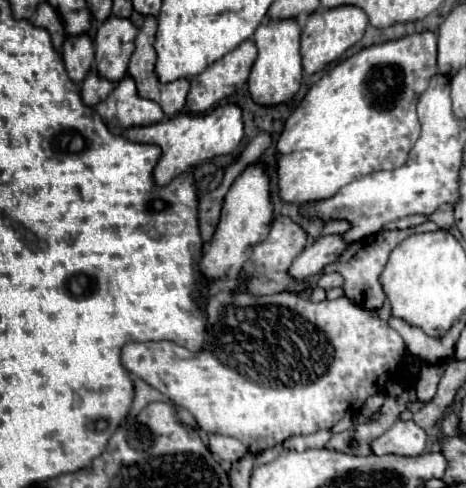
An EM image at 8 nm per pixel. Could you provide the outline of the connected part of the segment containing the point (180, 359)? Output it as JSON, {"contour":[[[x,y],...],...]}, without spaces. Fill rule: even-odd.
{"contour":[[[255,163],[255,165],[247,165],[243,169],[243,173],[233,181],[231,189],[225,195],[225,203],[223,203],[223,211],[221,211],[221,221],[217,225],[217,231],[211,239],[211,243],[207,245],[203,259],[199,263],[199,269],[213,281],[209,285],[209,297],[207,297],[207,345],[201,353],[189,353],[183,347],[177,347],[171,341],[149,341],[149,343],[127,343],[121,351],[121,361],[125,365],[127,371],[131,371],[133,375],[141,377],[143,381],[147,381],[151,387],[155,387],[157,391],[161,391],[163,395],[167,395],[175,405],[185,407],[187,411],[193,413],[193,417],[197,419],[199,427],[207,433],[219,433],[219,435],[229,435],[239,439],[251,453],[261,453],[273,445],[283,443],[287,437],[293,435],[311,435],[317,433],[321,429],[331,429],[339,419],[347,417],[347,415],[355,415],[367,397],[379,393],[385,385],[385,381],[389,379],[389,371],[393,373],[395,369],[399,369],[403,357],[405,357],[405,341],[403,337],[389,327],[387,321],[375,317],[369,309],[355,305],[353,301],[349,301],[347,297],[339,297],[335,301],[321,301],[321,303],[313,303],[309,299],[303,299],[295,293],[275,293],[269,297],[253,297],[247,293],[239,293],[237,291],[237,275],[243,267],[243,263],[249,259],[249,253],[253,251],[253,247],[261,241],[265,241],[269,229],[271,229],[271,221],[273,221],[273,201],[271,201],[271,191],[269,191],[269,175],[263,163]]]}

